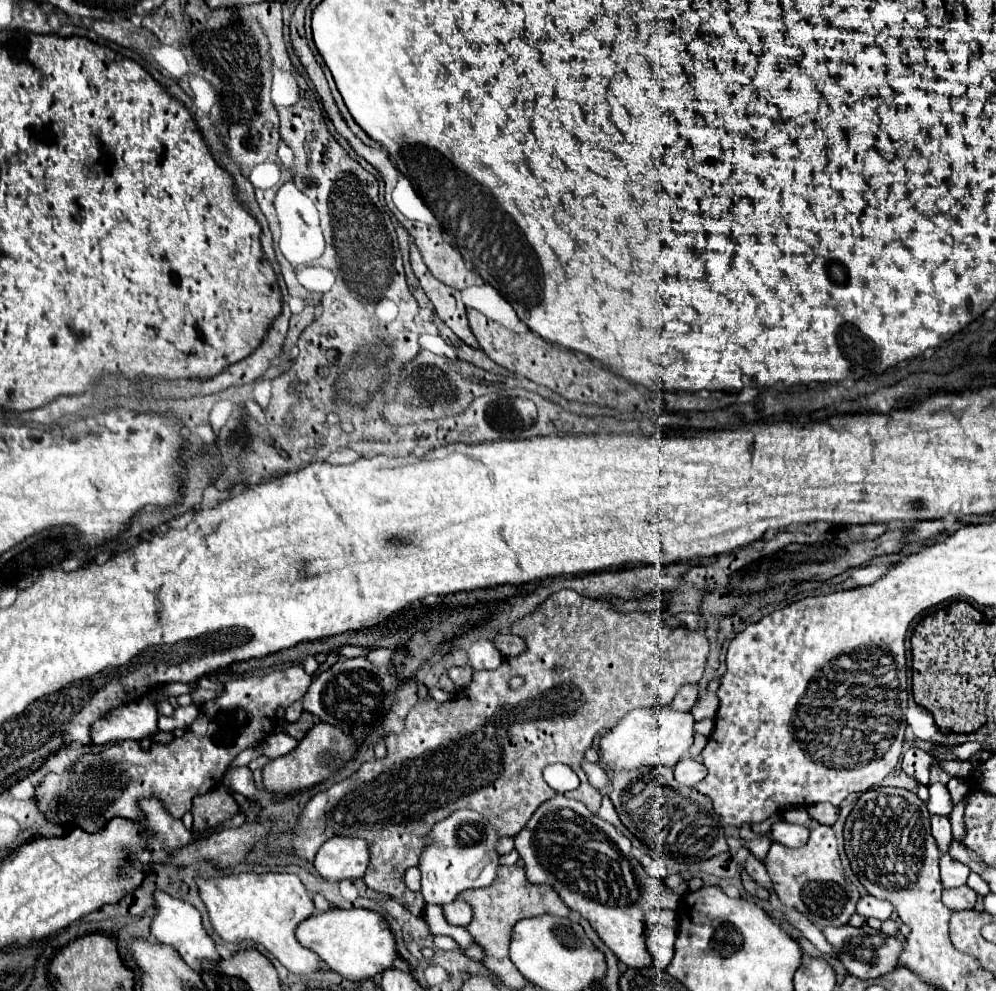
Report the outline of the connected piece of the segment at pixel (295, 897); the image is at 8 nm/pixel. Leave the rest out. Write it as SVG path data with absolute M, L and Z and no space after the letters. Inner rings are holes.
M240 873L216 879L196 879L200 897L208 907L214 931L226 943L252 941L266 947L290 973L312 975L324 967L322 959L296 939L296 927L316 913L302 881L292 873Z

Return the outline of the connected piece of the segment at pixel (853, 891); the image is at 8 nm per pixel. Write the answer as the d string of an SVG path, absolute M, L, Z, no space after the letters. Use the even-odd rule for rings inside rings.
M818 825L812 829L806 847L790 849L780 843L772 843L766 861L764 861L774 893L778 899L802 915L806 915L818 927L842 927L848 925L850 917L856 913L856 903L860 893L852 881L846 879L846 873L840 863L838 847L834 831L826 825Z

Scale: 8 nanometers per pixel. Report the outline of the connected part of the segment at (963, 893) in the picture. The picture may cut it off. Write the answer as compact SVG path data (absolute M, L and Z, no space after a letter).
M962 885L956 889L944 889L942 903L950 911L966 911L966 909L974 909L976 897L978 897L976 891L972 891L968 885Z

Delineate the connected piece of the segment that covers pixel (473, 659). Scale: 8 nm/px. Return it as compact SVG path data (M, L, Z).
M478 639L472 643L472 647L468 649L468 657L470 657L470 665L478 671L478 669L498 669L502 663L502 655L498 653L498 649L492 645L492 641L488 639Z

